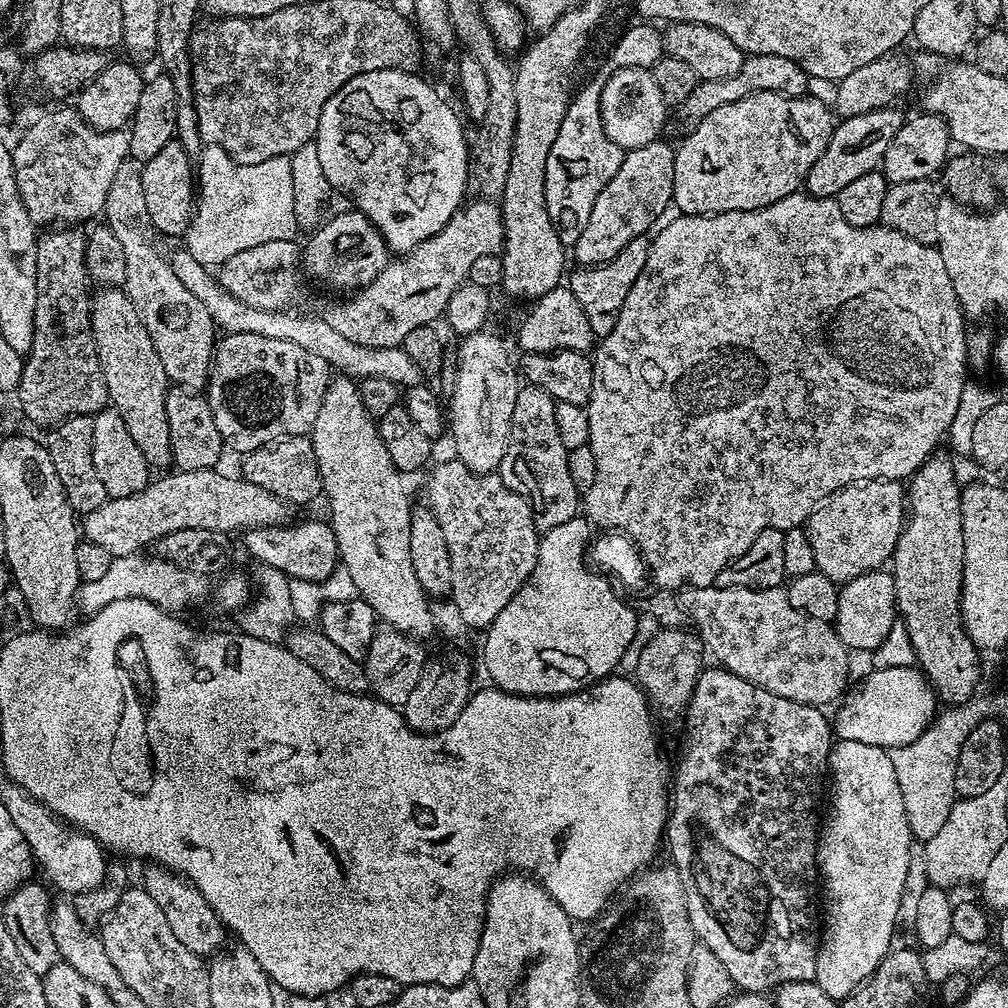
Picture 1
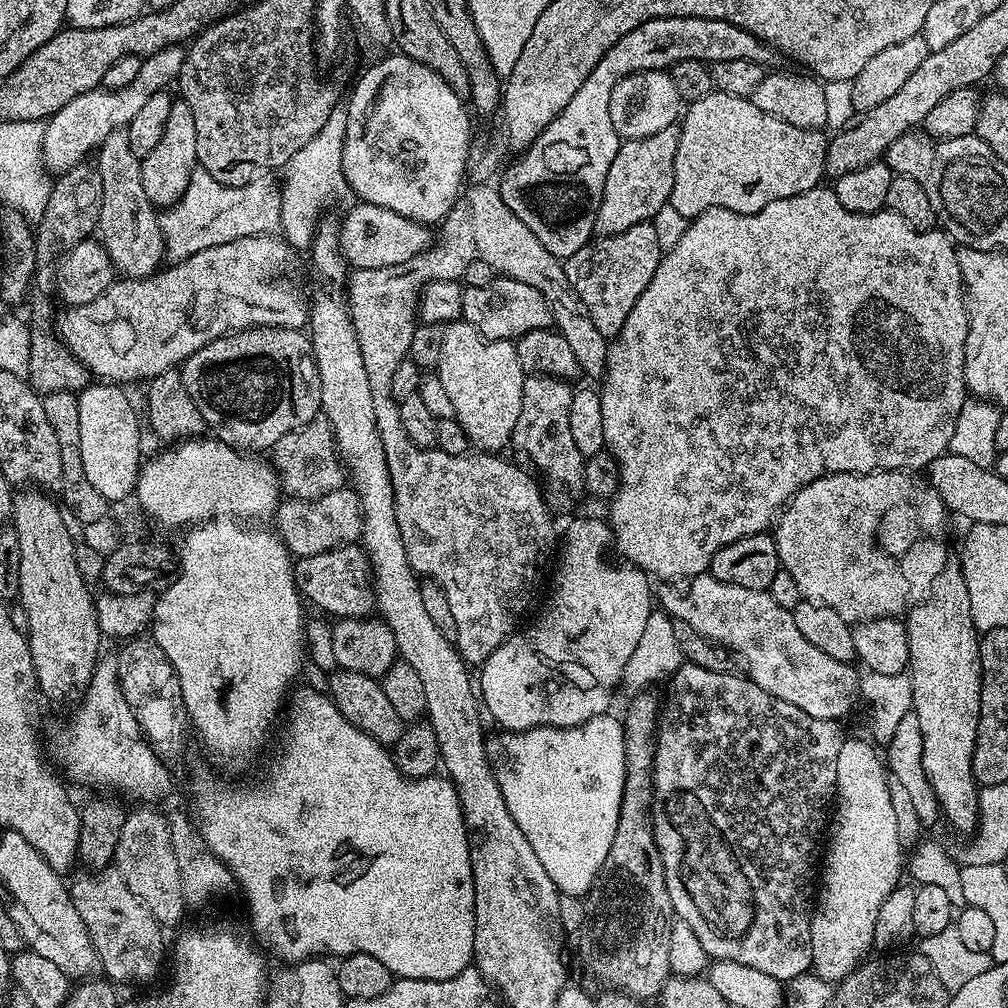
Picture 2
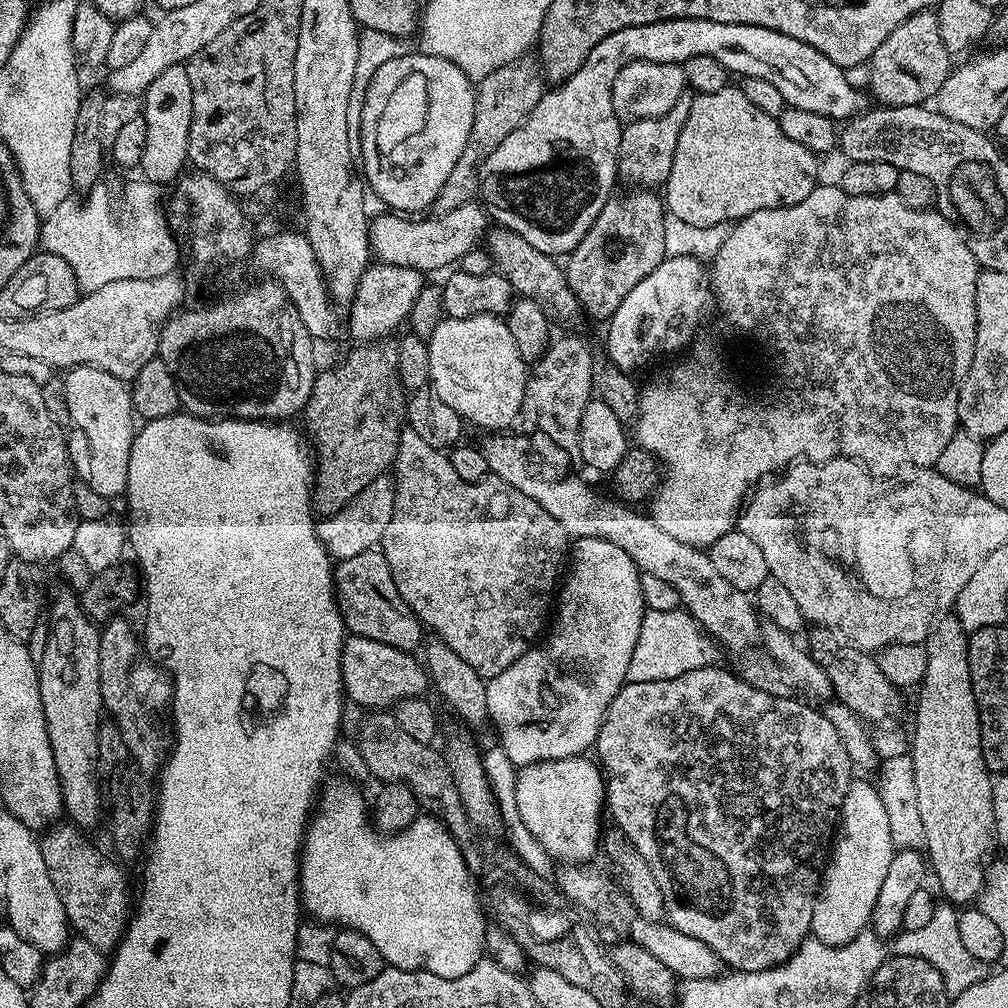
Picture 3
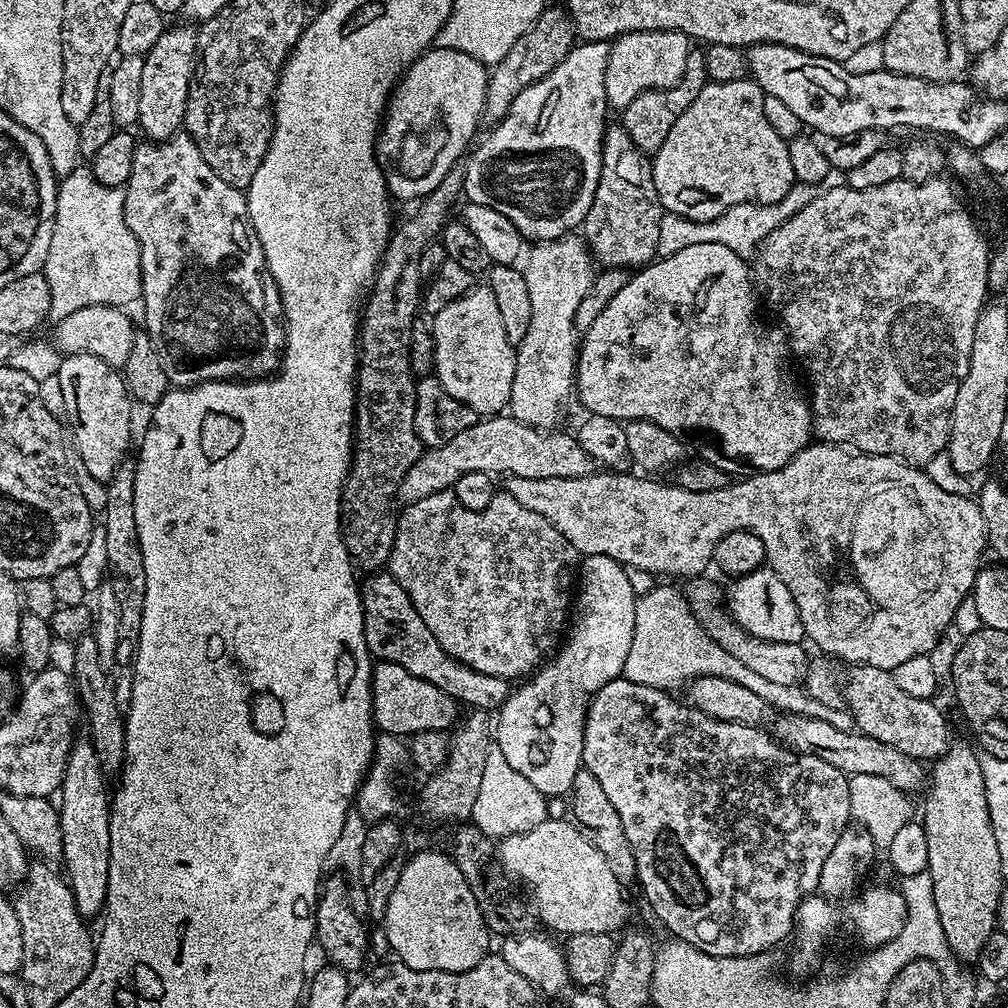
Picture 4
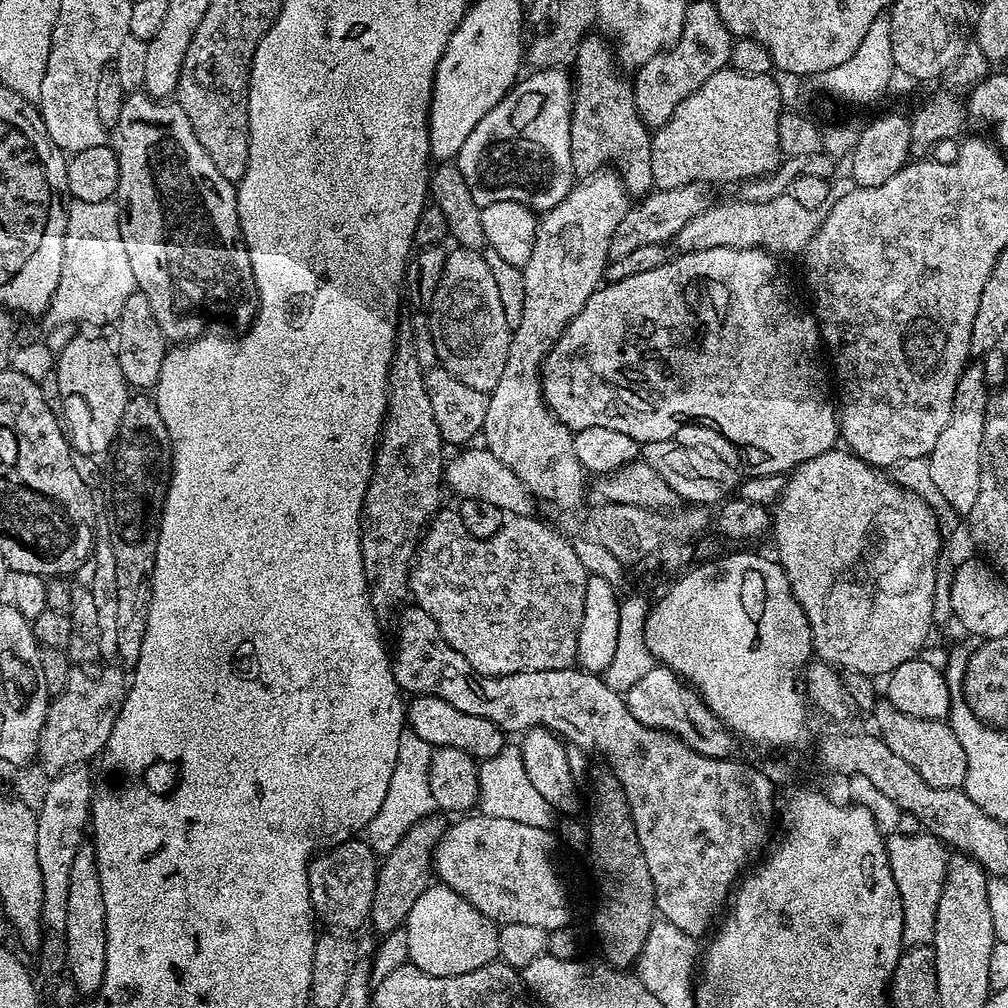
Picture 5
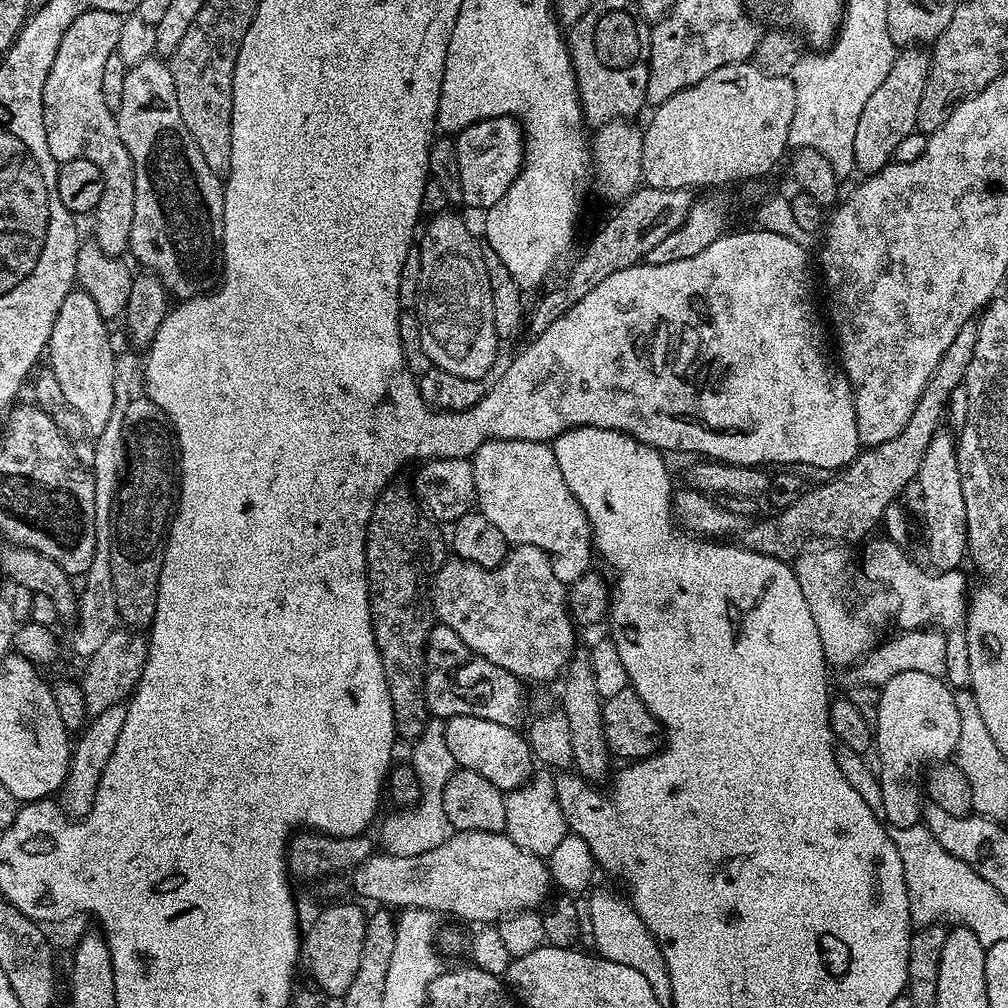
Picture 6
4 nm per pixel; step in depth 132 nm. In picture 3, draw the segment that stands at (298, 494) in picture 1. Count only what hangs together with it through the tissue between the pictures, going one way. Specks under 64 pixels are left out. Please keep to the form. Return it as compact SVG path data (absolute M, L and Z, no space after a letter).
M360 342L344 356L341 364L329 372L321 371L316 377L312 393L305 406L303 427L308 427L311 447L314 449L314 483L312 507L324 516L333 516L346 506L374 478L385 475L396 461L400 434L406 427L406 393L398 378L396 344L388 342Z

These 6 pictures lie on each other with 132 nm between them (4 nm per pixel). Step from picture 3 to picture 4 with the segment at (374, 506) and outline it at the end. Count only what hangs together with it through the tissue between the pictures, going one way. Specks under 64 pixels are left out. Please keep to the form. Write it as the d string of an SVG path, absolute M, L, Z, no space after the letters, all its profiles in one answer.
M511 414L477 419L474 426L450 438L446 446L421 451L418 462L410 466L406 478L400 483L399 503L407 506L422 498L430 498L430 494L449 491L462 474L471 472L504 472L522 478L582 478L597 471L597 461L582 450L571 431L556 431L534 428L515 420Z

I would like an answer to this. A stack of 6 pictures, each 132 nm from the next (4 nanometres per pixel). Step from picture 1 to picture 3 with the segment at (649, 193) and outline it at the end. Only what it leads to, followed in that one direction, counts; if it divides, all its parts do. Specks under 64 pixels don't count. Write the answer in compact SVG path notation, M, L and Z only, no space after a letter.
M685 94L658 118L642 118L627 121L620 130L620 149L616 159L619 175L629 180L629 185L645 190L656 190L667 184L670 178L670 166L674 166L674 150L678 146L678 134L686 126L690 114L692 96Z

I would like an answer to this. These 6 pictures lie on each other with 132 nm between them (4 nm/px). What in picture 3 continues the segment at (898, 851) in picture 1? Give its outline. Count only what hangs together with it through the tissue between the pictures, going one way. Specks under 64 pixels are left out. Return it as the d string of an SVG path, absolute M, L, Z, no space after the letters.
M853 779L840 808L839 832L830 848L820 892L814 902L811 935L824 944L849 944L869 927L878 890L885 881L894 847L889 817L875 783Z

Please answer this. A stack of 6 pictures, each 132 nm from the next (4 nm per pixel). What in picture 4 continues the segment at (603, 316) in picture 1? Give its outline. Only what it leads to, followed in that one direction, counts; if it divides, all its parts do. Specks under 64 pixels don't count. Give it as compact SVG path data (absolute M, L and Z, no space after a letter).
M605 127L604 130L602 174L598 182L598 190L594 194L594 202L590 202L590 210L582 225L582 239L588 245L588 251L591 252L593 261L601 269L639 270L657 259L659 227L665 210L658 198L658 190L654 190L652 162L649 153L634 146L630 134L626 134L624 127L612 127Z

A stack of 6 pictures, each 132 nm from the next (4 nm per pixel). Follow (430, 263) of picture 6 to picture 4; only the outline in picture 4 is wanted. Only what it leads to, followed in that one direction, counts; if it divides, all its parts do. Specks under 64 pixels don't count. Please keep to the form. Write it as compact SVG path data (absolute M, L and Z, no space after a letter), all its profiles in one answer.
M473 287L472 291L460 296L446 305L442 311L431 317L434 346L436 347L436 367L434 374L446 386L446 390L458 402L470 406L477 417L487 418L503 413L510 402L510 394L514 386L514 366L516 365L516 349L506 338L506 330L502 327L502 317L498 311L498 302L494 302L491 287Z

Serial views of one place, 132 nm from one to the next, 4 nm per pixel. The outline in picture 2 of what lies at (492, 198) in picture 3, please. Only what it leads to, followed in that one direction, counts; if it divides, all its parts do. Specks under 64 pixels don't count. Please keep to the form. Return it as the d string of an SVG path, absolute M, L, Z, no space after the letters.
M663 16L642 22L642 26L630 30L630 34L622 34L602 54L598 66L578 86L578 94L570 98L566 110L538 134L536 141L521 155L524 157L499 173L501 198L518 218L528 220L530 214L524 199L529 192L536 199L537 210L544 215L544 224L532 224L538 242L555 256L574 255L593 239L602 190L606 190L606 174L610 174L610 162L614 162L622 143L614 130L614 122L610 122L610 94L614 94L614 86L622 77L632 72L668 70L683 60L755 60L757 64L767 65L771 56L774 56L773 49L763 40L730 22L693 16Z

